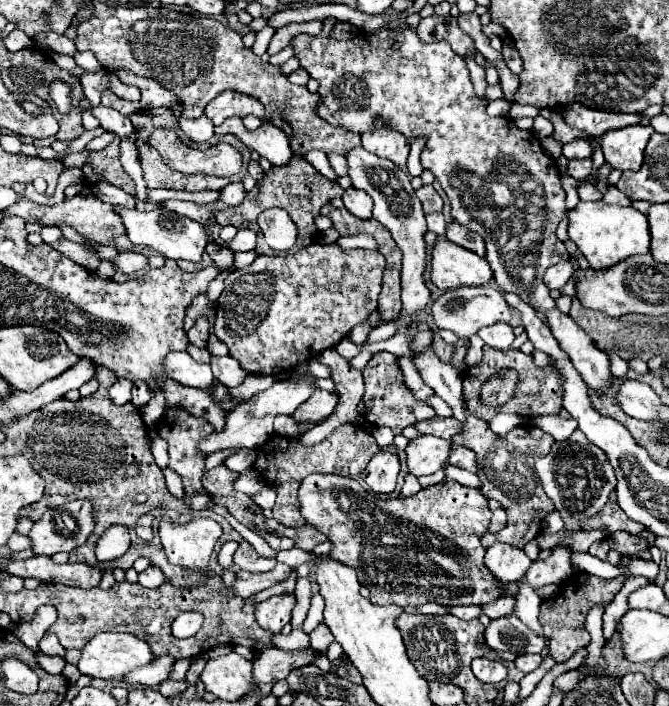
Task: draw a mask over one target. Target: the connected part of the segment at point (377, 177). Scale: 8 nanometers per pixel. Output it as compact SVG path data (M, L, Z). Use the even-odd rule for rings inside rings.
M355 147L345 159L349 163L349 177L353 181L353 187L355 189L363 189L365 193L369 193L369 197L375 203L373 217L383 227L387 227L391 231L395 243L403 251L403 267L401 267L401 287L403 287L401 299L403 299L403 309L401 309L401 315L399 315L397 321L383 323L383 325L375 327L367 335L367 341L363 345L355 345L355 343L351 343L345 337L345 339L341 339L333 347L343 359L351 359L359 351L363 351L365 345L371 345L371 343L377 343L377 341L387 341L389 337L393 337L403 323L409 323L411 325L417 319L417 315L421 311L425 311L427 305L433 303L433 299L431 299L431 291L429 291L429 287L425 283L425 267L427 267L427 259L425 257L427 257L427 253L425 253L423 235L427 231L427 225L425 225L425 215L423 215L423 209L421 209L421 201L417 199L415 189L411 187L411 181L409 181L411 177L401 167L395 167L395 163L391 163L389 159L377 157L375 153L365 151L363 147Z

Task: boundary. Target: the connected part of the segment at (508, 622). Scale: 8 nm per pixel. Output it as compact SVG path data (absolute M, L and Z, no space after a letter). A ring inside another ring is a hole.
M507 615L493 619L489 623L487 645L493 651L511 651L515 655L523 655L523 653L541 653L547 641L541 635L535 635L521 619Z

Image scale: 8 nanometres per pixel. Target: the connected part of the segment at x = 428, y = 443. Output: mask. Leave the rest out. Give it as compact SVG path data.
M421 435L413 439L405 449L409 473L421 477L439 471L451 455L451 445L451 441L435 435Z

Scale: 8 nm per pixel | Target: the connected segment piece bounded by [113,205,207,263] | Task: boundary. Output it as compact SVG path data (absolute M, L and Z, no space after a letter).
M115 205L113 209L123 219L123 225L129 231L131 243L149 247L149 249L153 249L155 253L159 253L167 259L175 259L175 261L177 259L189 259L193 263L201 261L201 253L205 251L205 245L207 245L207 235L201 229L201 225L191 221L189 217L171 213L171 211L163 211L163 209L139 211L139 209L123 207L123 205Z

